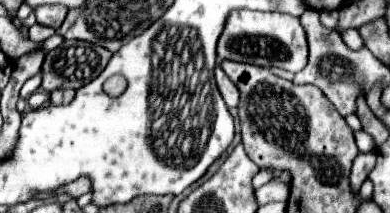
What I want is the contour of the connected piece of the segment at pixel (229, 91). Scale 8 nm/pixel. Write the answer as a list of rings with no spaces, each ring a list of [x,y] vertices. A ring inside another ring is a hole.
[[[215,67],[215,81],[217,81],[219,93],[223,95],[223,101],[227,103],[227,107],[229,109],[237,107],[239,105],[239,93],[237,93],[235,85],[231,85],[231,81],[227,81],[227,75],[223,73],[221,67]]]

